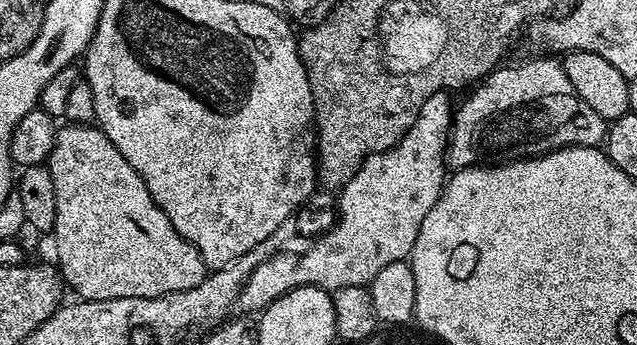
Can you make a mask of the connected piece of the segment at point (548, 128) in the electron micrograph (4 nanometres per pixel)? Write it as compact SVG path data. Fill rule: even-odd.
M535 56L535 57L539 58L531 58L528 60L528 62L519 62L516 64L516 66L507 66L508 64L500 65L498 68L492 70L491 73L488 74L487 77L484 78L482 82L478 83L478 85L476 85L474 89L470 91L470 93L472 92L472 94L469 95L468 98L465 99L464 102L460 104L460 106L458 103L457 109L454 111L453 117L451 119L451 132L447 140L446 159L452 167L462 168L464 166L478 166L480 164L486 163L488 160L498 159L500 156L507 160L514 160L517 158L535 158L538 154L548 154L549 152L553 152L554 150L560 150L561 148L565 148L566 146L599 146L600 143L602 143L604 139L606 139L608 123L604 122L601 116L597 116L597 112L593 112L593 108L589 108L589 104L585 104L585 100L581 100L581 96L577 96L577 88L573 88L573 84L569 84L569 76L565 76L565 68L563 67L562 61L560 61L560 59L555 56Z

